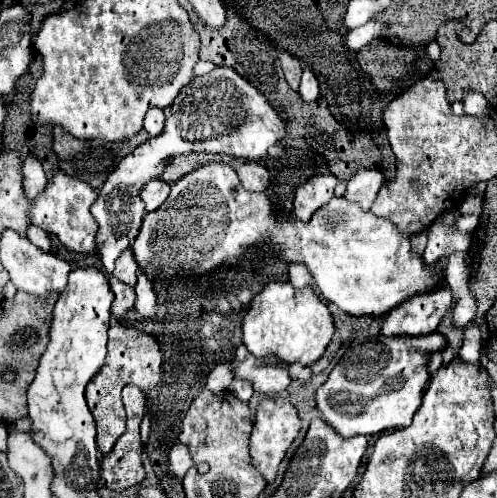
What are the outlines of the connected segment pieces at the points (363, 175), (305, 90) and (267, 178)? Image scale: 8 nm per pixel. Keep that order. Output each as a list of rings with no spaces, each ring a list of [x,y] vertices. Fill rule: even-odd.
[[[357,171],[349,181],[347,181],[347,191],[345,199],[349,203],[357,203],[363,211],[369,211],[371,203],[375,201],[377,191],[383,185],[383,173],[381,171]]]
[[[309,69],[303,71],[301,85],[299,85],[299,95],[301,95],[301,99],[305,103],[311,103],[311,101],[315,101],[319,97],[319,83],[317,83],[313,71],[309,71]]]
[[[243,163],[237,167],[237,175],[247,191],[265,191],[271,185],[271,175],[261,163]]]

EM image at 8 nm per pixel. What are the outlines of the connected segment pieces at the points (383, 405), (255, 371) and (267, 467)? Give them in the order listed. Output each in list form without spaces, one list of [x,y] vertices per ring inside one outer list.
[[[383,333],[355,337],[347,355],[335,365],[329,379],[315,391],[315,405],[341,437],[373,437],[383,431],[403,429],[419,409],[423,385],[429,379],[423,367],[423,351],[441,351],[445,339],[439,333],[421,337],[385,337]]]
[[[243,344],[237,347],[237,353],[239,355],[231,361],[233,377],[251,381],[255,393],[267,393],[267,397],[273,397],[291,384],[288,367],[279,359],[273,356],[257,359]]]
[[[265,399],[257,407],[257,415],[255,415],[253,431],[251,431],[251,461],[255,463],[255,467],[267,481],[275,477],[279,463],[285,457],[285,451],[297,437],[299,429],[301,429],[301,421],[297,417],[295,407],[287,399]]]

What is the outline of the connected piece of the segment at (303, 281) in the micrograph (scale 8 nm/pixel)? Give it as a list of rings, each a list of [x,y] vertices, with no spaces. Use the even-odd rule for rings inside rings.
[[[293,265],[289,267],[289,283],[295,287],[295,289],[303,289],[307,285],[311,285],[311,273],[305,269],[305,267],[299,267],[299,265]]]

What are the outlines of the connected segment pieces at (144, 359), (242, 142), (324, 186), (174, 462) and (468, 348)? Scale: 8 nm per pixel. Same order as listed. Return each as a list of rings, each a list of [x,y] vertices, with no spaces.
[[[117,321],[109,327],[109,353],[105,365],[89,381],[85,391],[87,405],[97,423],[97,445],[101,453],[107,453],[115,439],[125,431],[125,409],[121,403],[121,389],[125,385],[136,385],[144,393],[154,389],[161,380],[161,351],[155,337],[127,329]]]
[[[215,67],[211,73],[195,77],[187,87],[183,87],[183,91],[179,91],[179,97],[175,97],[165,121],[165,131],[141,143],[115,167],[91,207],[91,213],[99,225],[95,235],[95,251],[99,253],[106,273],[113,274],[115,259],[133,243],[135,233],[139,233],[139,223],[147,213],[143,201],[139,199],[139,187],[155,179],[171,155],[207,151],[245,161],[263,161],[269,155],[269,147],[279,143],[283,137],[283,113],[275,111],[267,97],[235,69]]]
[[[317,175],[309,179],[305,185],[301,185],[295,191],[293,199],[293,211],[301,221],[307,221],[313,211],[317,211],[321,205],[329,203],[333,197],[333,189],[339,181],[333,175]]]
[[[173,445],[169,451],[169,461],[167,461],[167,477],[171,481],[181,481],[185,471],[191,467],[191,455],[187,451],[187,447],[183,445]]]
[[[473,325],[467,329],[467,341],[463,341],[463,347],[459,351],[459,361],[465,365],[479,365],[481,363],[481,333]]]

